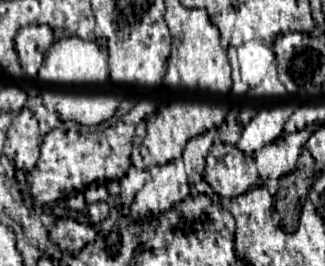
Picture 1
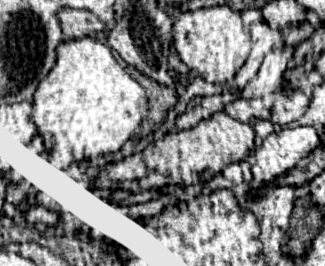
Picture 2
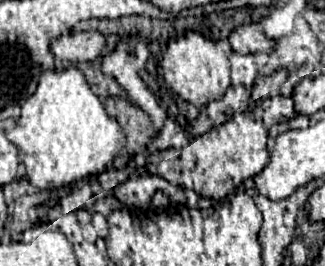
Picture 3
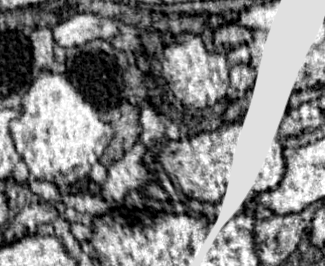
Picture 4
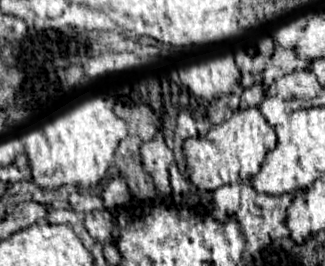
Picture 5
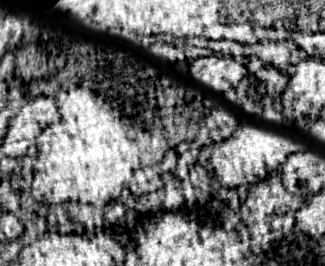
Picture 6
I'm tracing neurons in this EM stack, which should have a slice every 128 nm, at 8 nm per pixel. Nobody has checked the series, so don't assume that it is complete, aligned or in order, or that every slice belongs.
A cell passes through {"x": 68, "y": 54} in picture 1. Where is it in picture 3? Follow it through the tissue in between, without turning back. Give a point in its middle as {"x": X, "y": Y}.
{"x": 63, "y": 136}

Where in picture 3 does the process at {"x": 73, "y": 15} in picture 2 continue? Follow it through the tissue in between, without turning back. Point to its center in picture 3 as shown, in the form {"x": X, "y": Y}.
{"x": 84, "y": 47}

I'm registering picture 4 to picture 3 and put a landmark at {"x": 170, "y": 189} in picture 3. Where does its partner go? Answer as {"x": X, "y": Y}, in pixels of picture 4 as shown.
{"x": 147, "y": 190}

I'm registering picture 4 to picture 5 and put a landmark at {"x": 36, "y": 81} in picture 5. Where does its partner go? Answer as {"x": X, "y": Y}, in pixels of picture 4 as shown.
{"x": 9, "y": 44}

